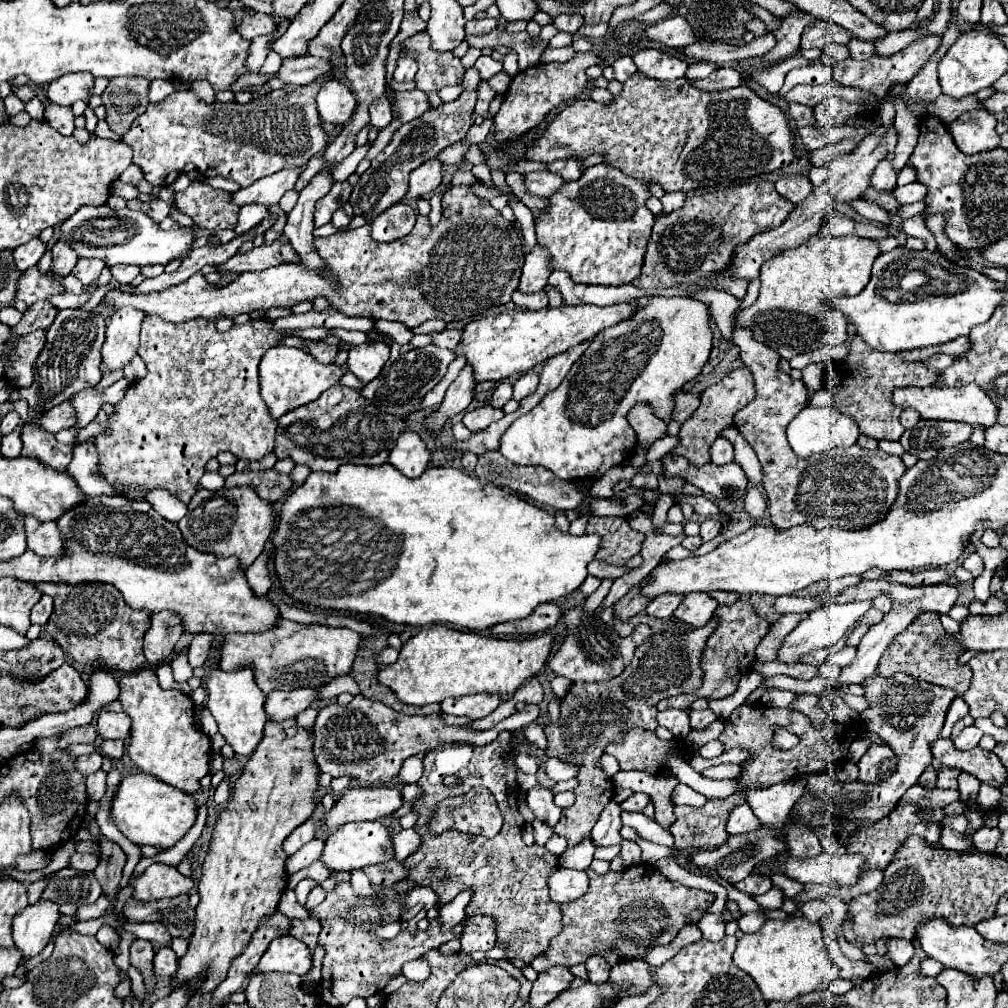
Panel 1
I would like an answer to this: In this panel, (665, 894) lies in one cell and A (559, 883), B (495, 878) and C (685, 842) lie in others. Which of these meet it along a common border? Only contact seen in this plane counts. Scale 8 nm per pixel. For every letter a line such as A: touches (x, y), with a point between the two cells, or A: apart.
A: touches (584, 893)
B: touches (551, 936)
C: apart

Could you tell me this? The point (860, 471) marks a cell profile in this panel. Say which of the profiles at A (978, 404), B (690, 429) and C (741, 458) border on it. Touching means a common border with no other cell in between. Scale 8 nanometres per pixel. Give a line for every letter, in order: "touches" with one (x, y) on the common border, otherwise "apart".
A: apart
B: touches (754, 395)
C: touches (752, 448)

